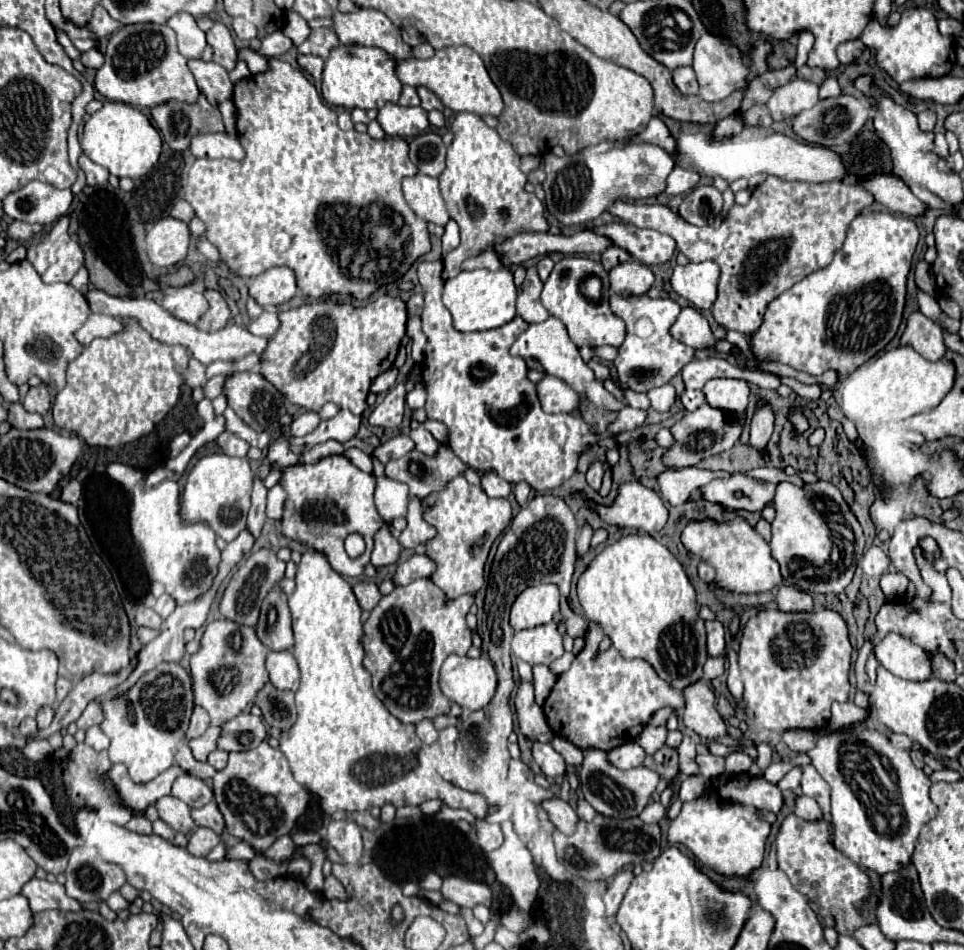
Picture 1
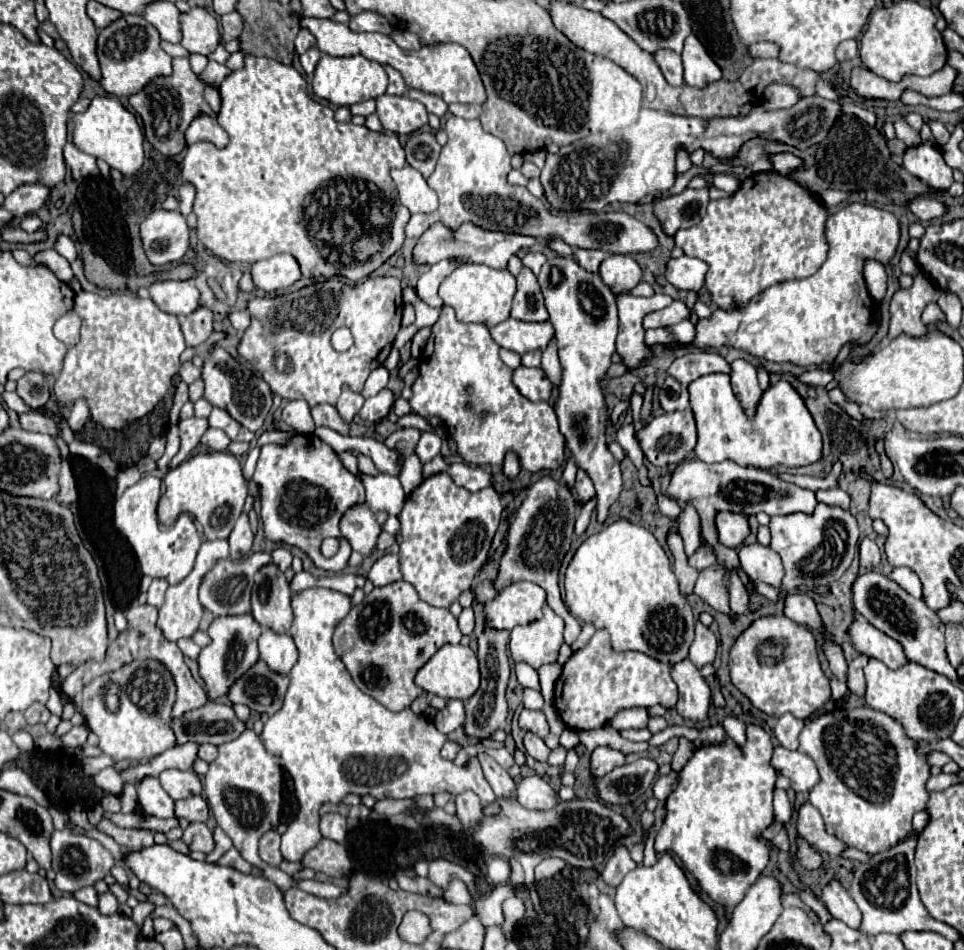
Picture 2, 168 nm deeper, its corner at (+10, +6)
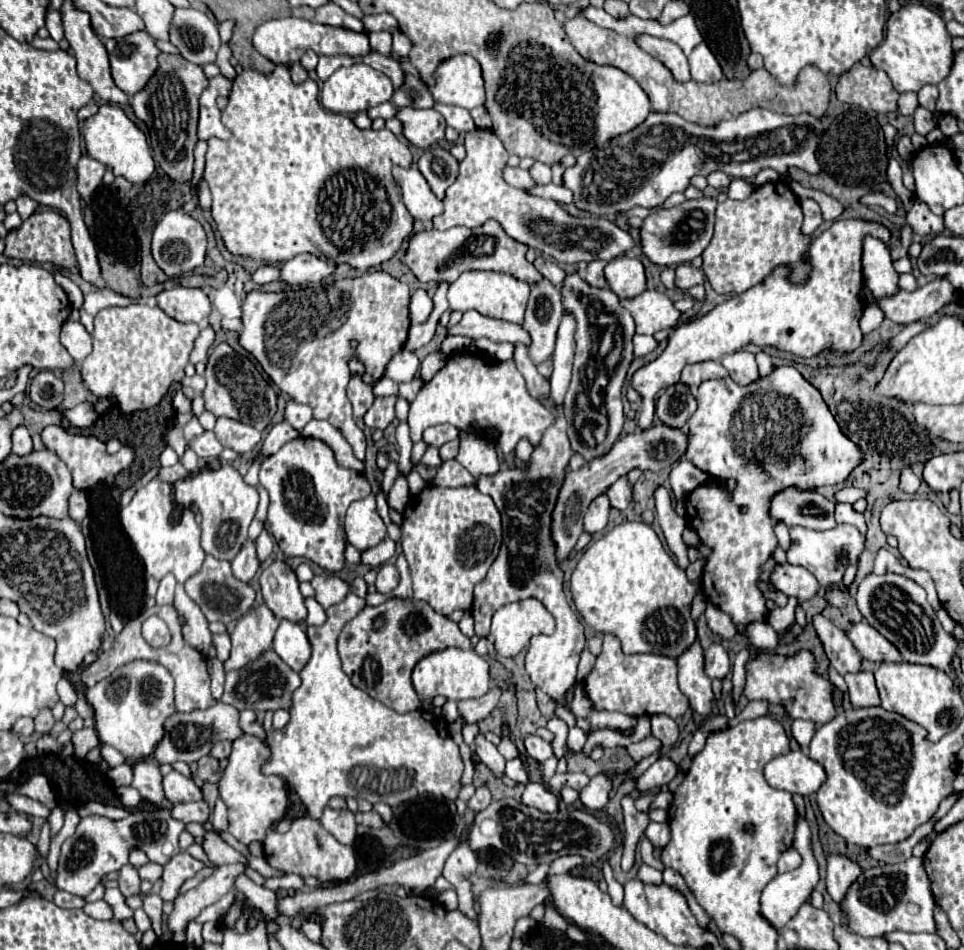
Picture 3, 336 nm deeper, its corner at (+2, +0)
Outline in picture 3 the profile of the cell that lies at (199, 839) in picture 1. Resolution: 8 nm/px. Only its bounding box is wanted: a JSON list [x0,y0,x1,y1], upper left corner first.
[201,830,245,866]

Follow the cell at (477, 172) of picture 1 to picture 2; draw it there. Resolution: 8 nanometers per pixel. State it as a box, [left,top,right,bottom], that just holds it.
[405,116,657,254]

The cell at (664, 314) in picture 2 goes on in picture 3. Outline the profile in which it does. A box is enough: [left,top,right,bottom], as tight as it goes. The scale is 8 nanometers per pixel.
[621,290,681,334]

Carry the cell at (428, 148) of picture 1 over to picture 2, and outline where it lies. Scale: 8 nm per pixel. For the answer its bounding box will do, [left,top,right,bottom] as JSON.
[405,132,441,178]

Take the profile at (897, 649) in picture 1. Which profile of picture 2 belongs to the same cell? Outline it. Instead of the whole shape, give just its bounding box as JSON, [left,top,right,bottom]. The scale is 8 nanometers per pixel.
[849,616,907,670]

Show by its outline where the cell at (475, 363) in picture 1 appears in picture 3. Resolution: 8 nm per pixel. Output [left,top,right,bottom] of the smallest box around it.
[407,350,555,456]

